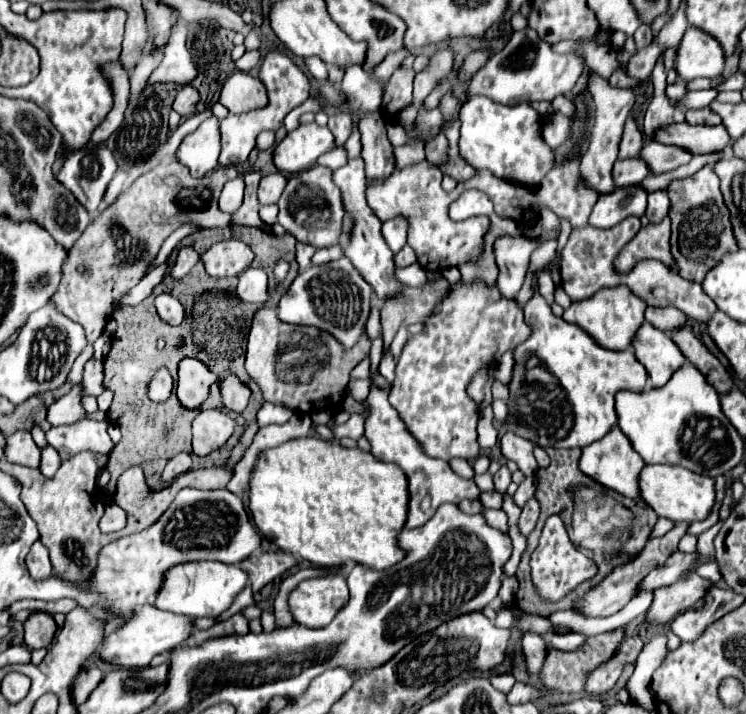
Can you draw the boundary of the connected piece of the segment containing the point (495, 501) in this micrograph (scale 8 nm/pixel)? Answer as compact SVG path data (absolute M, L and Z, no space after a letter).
M497 490L483 492L483 494L481 494L481 502L483 502L483 506L485 506L485 508L501 508L503 496L501 496Z

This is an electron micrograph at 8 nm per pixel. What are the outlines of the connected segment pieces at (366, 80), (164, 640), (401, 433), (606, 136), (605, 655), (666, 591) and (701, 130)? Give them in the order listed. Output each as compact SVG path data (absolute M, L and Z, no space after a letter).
M402 49L391 52L373 74L365 72L361 64L351 64L345 72L345 78L341 82L341 90L345 90L345 98L353 102L351 106L357 110L379 110L381 108L381 82L393 74L393 70L405 60L409 53Z
M145 604L145 608L137 610L127 624L123 624L119 630L111 632L105 638L105 644L97 648L97 654L111 664L119 664L125 668L145 668L153 660L153 656L177 648L179 644L187 642L193 634L195 634L195 624L191 616L177 616L173 612L165 612L159 610L157 606Z
M371 384L371 392L365 400L369 406L367 418L365 418L365 438L371 442L375 458L401 466L409 478L411 502L409 502L409 516L405 526L417 528L425 524L435 514L435 510L445 502L459 504L463 498L471 498L471 500L479 498L481 492L473 480L465 480L457 476L445 460L433 460L431 456L425 456L421 444L413 440L413 434L405 428L403 420L397 416L397 410L389 404L387 396L389 396L389 390Z
M589 70L587 78L591 82L587 86L587 92L591 94L591 98L595 102L595 122L591 126L589 148L581 156L579 178L589 188L597 190L599 194L605 194L605 192L613 192L615 190L615 184L613 184L613 178L611 178L611 168L613 168L613 162L617 160L617 146L619 146L619 140L621 140L623 124L625 124L625 118L631 114L635 96L633 96L633 90L629 90L629 88L623 90L623 88L609 86L609 82L605 78L601 78L595 70Z
M623 628L619 630L613 630L613 632L607 632L607 634L599 634L599 636L593 636L585 642L583 648L575 650L575 652L563 652L563 650L555 650L555 648L549 648L549 654L545 658L545 666L543 666L543 672L541 672L541 680L547 688L555 688L559 692L581 692L583 686L585 686L585 676L597 668L597 664L603 664L605 660L609 660L615 652L615 648L621 644L623 640Z
M691 574L689 578L679 580L677 584L655 590L653 604L645 614L645 624L669 624L681 612L691 610L703 598L709 586L709 580Z
M687 122L683 124L671 124L667 128L659 128L655 132L655 140L661 144L673 144L681 146L691 154L711 154L721 152L729 146L729 132L725 132L725 126L691 126Z

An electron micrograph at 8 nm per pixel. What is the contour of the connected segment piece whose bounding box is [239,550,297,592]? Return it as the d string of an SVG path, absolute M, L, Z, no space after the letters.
M279 550L279 552L265 552L261 556L249 556L239 566L249 574L253 592L259 592L265 584L291 570L295 564L297 564L295 556Z

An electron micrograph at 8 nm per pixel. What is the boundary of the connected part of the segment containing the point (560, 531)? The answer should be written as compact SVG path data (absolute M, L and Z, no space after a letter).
M555 514L549 516L543 526L541 538L539 538L539 546L535 548L535 552L531 556L531 576L533 576L537 592L543 596L543 600L547 600L547 602L561 600L567 594L567 590L573 590L573 586L577 586L579 582L593 578L595 572L597 572L595 562L589 560L585 554L581 554L569 540L563 520Z

